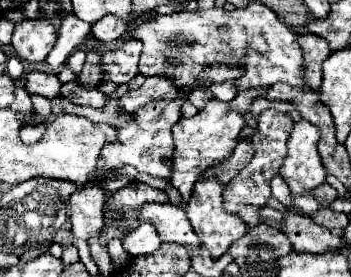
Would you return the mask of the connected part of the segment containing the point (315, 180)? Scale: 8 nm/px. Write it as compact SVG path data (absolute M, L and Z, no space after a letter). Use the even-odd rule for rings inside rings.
M301 118L295 122L293 132L287 140L287 158L281 168L281 176L291 188L291 194L303 194L325 182L327 170L321 164L317 152L319 128L309 120Z

